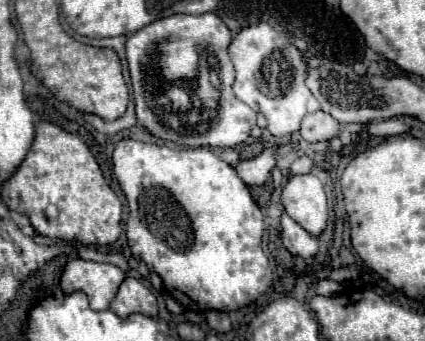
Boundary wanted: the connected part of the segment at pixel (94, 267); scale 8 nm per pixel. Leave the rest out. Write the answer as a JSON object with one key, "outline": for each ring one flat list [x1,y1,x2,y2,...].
{"outline":[[75,259,65,267,59,285,65,295,83,291,89,297,89,305,93,311,105,311,109,309,109,303,123,279,125,273,111,263]]}

